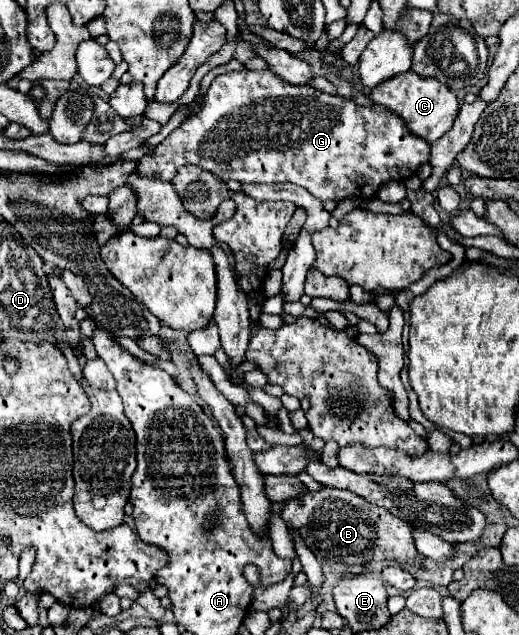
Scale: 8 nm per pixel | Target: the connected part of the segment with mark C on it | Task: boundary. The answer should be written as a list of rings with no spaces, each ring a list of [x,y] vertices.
[[[405,72],[403,76],[385,80],[383,84],[379,84],[371,90],[369,98],[373,104],[385,106],[387,110],[391,110],[399,118],[403,118],[409,132],[427,142],[435,142],[445,132],[449,132],[451,124],[455,122],[455,116],[459,112],[459,102],[447,86],[439,84],[439,80],[435,80],[435,78],[419,78],[419,76],[415,76],[415,72]]]

